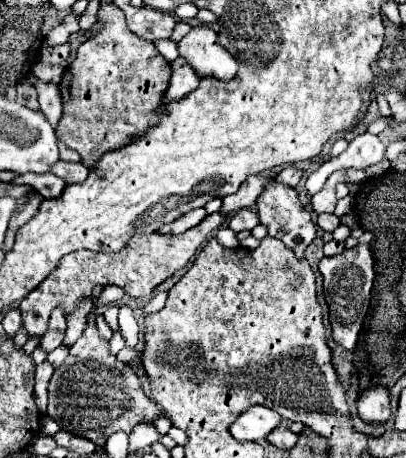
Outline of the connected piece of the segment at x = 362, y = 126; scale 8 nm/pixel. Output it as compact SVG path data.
M371 100L369 108L367 108L365 116L359 120L359 124L357 124L357 126L353 126L351 130L347 130L347 132L345 132L345 140L347 140L347 142L351 142L355 136L359 136L359 134L367 132L367 126L369 126L371 122L375 122L377 118L379 118L379 116L377 116L377 102L375 102L375 100Z

